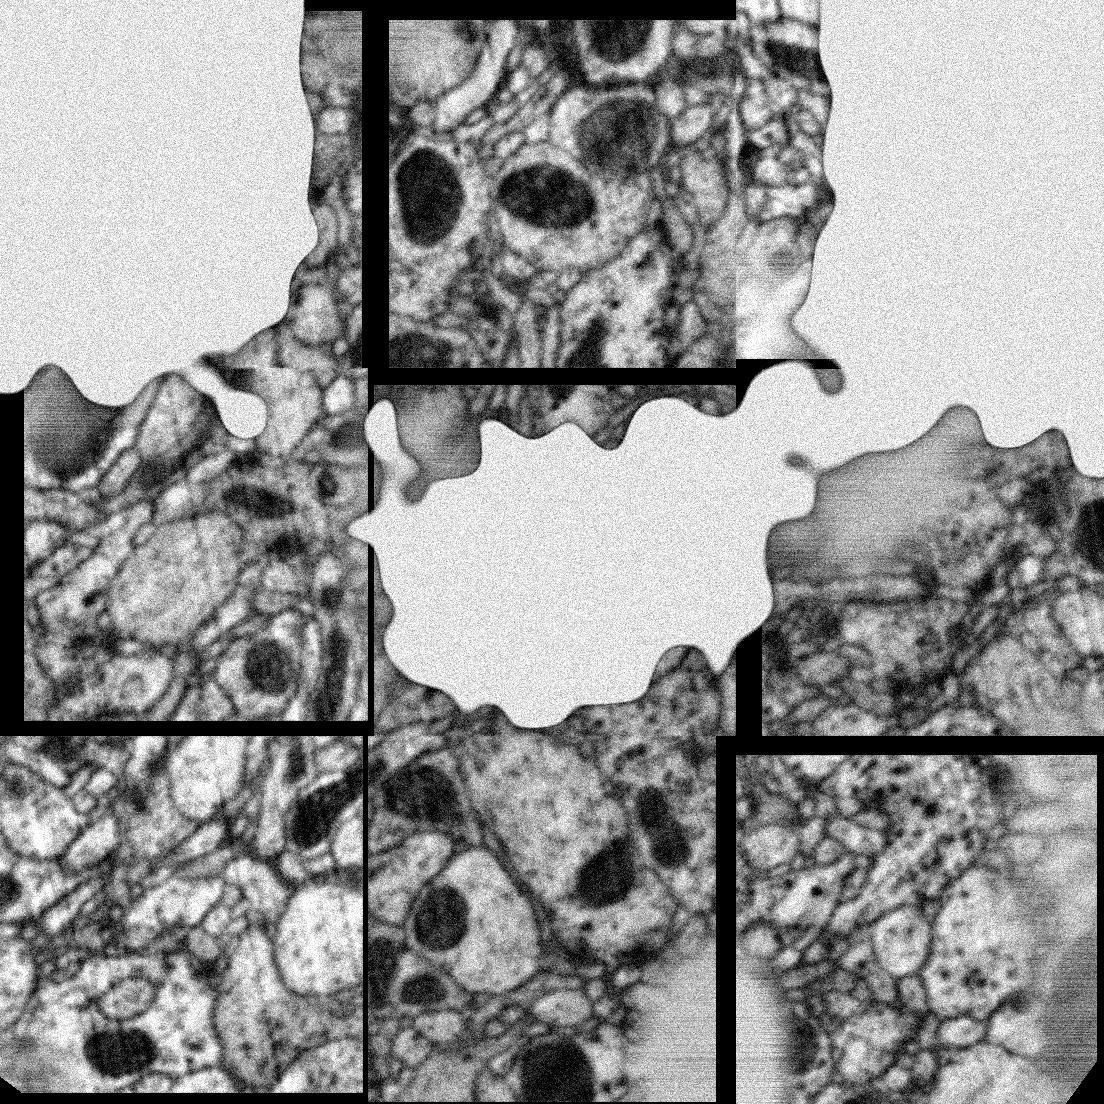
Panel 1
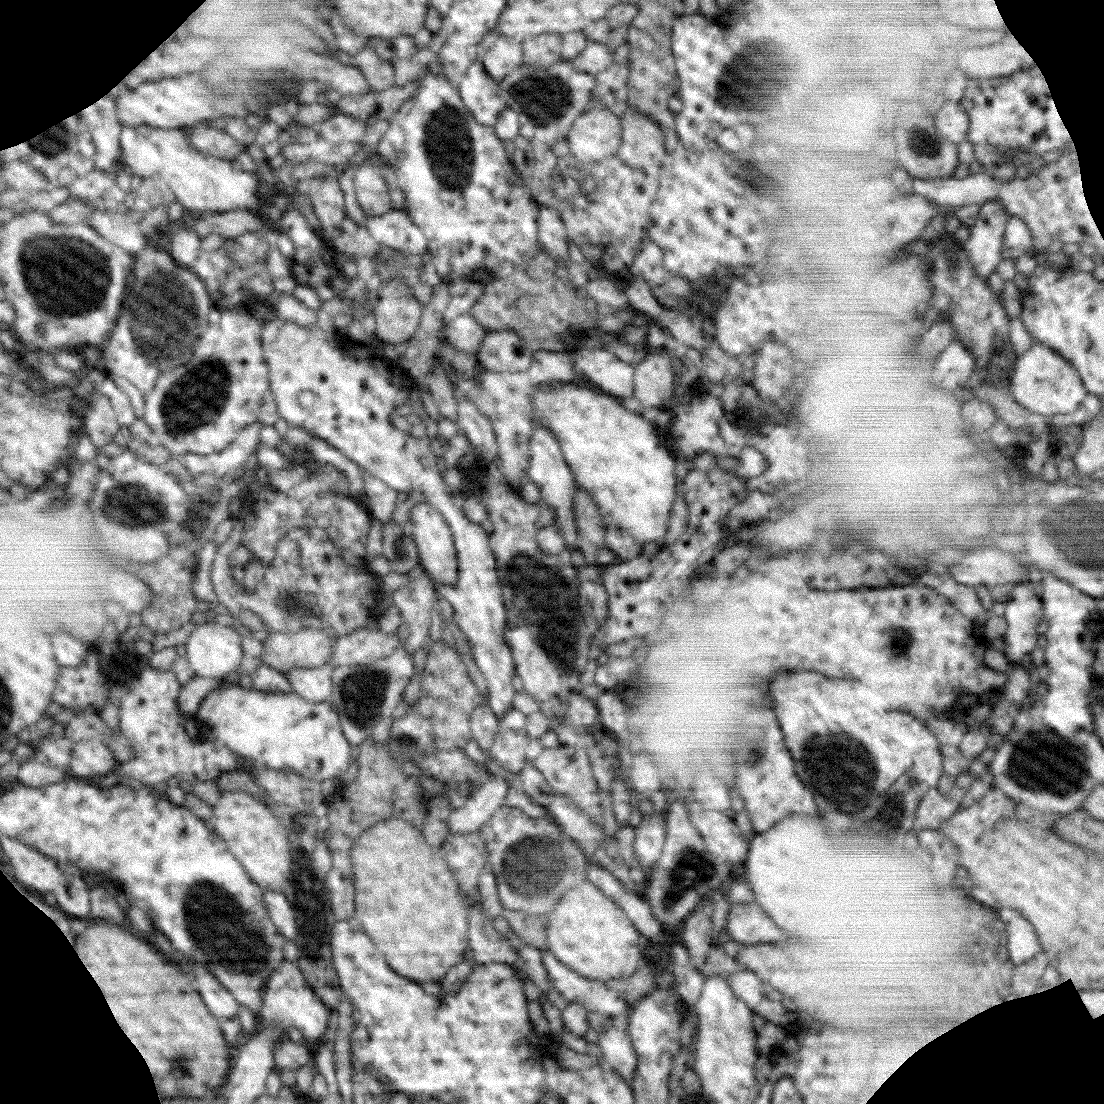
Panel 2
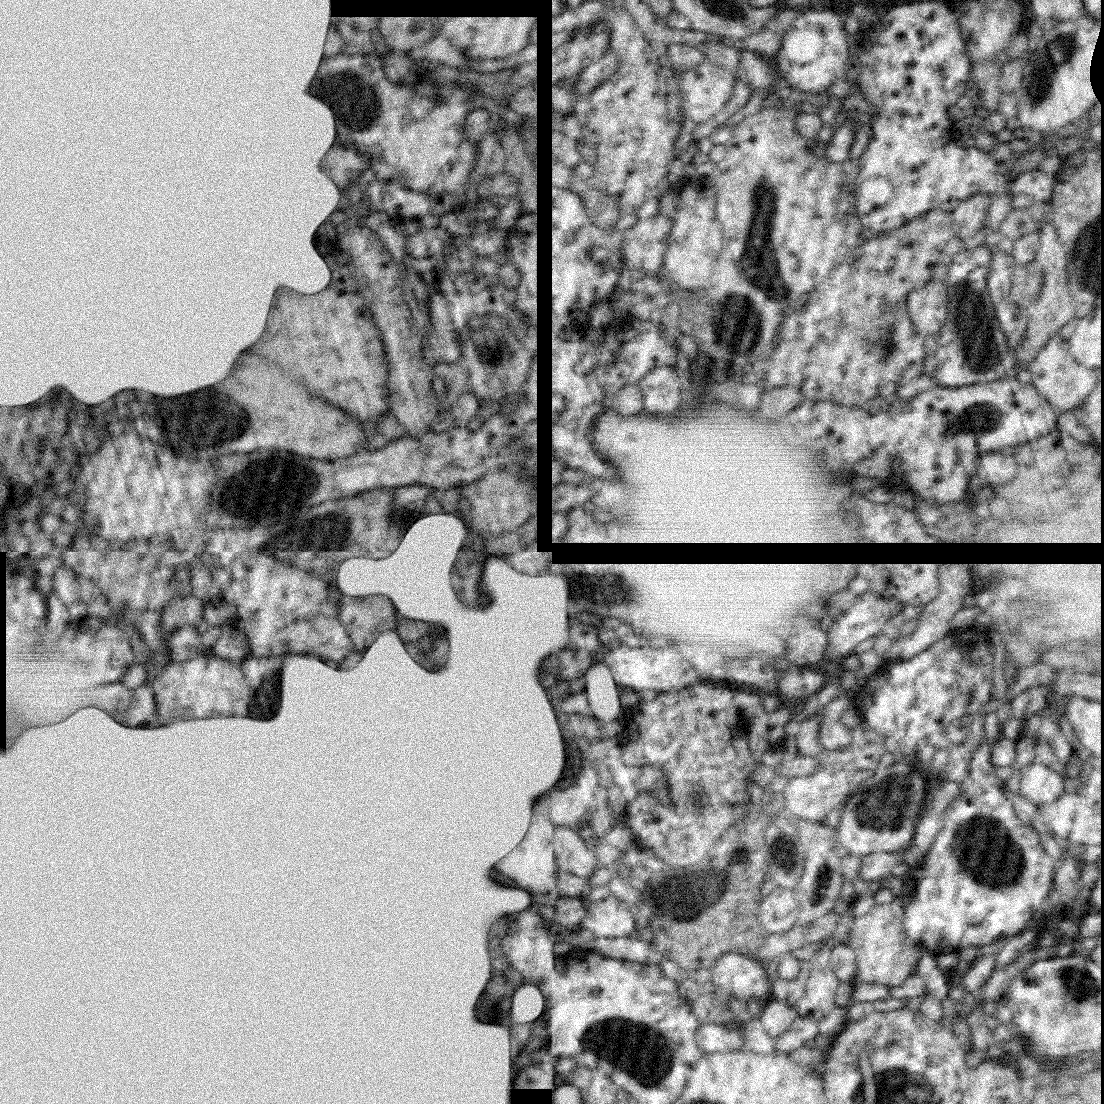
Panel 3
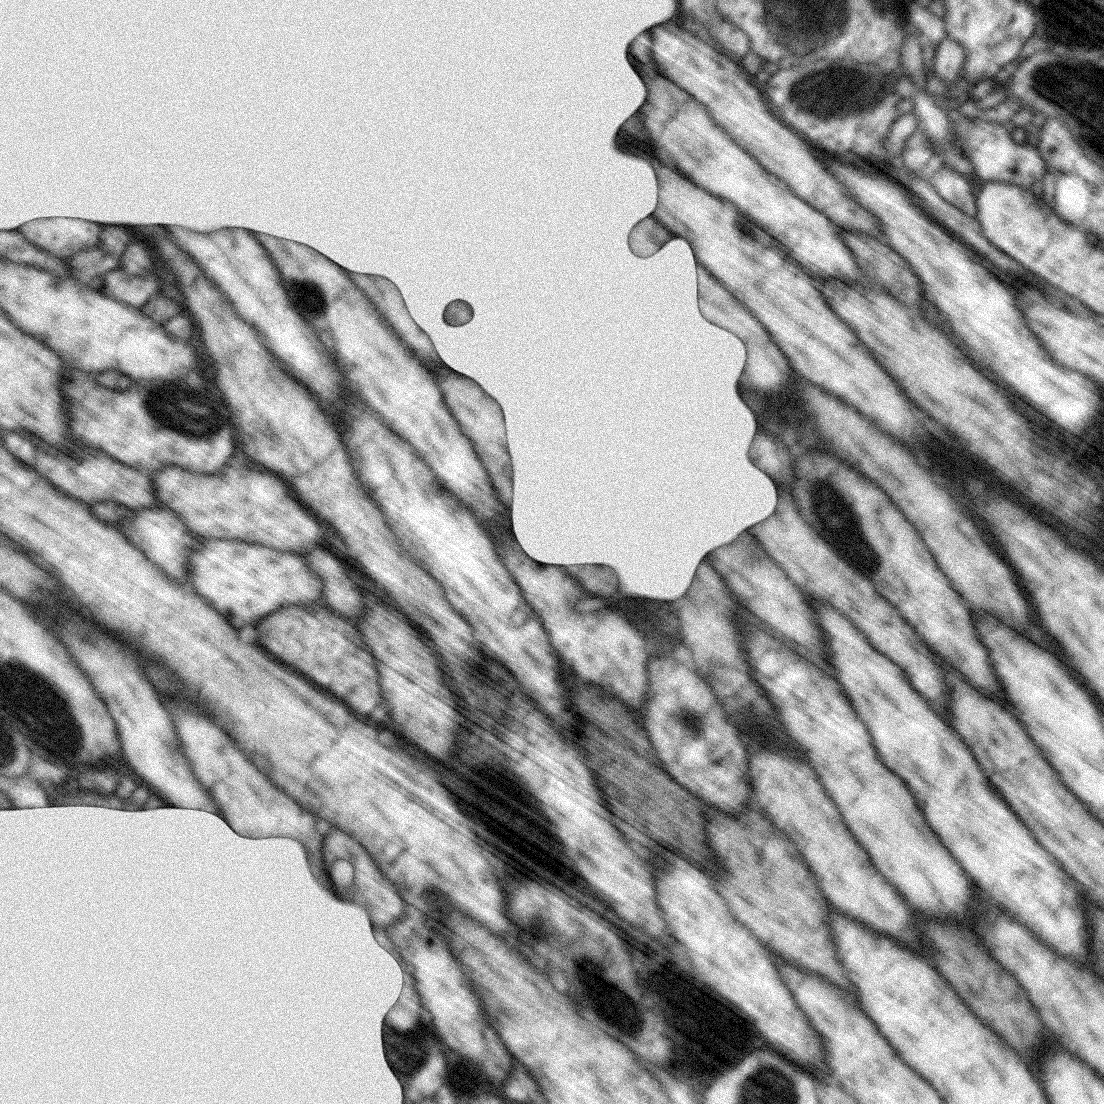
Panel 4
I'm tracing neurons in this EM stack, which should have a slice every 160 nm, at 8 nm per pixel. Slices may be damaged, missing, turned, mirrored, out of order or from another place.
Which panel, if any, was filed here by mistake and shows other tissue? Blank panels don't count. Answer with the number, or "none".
4

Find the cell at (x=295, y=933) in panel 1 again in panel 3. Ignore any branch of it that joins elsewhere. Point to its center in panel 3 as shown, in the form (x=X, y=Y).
(x=131, y=490)

